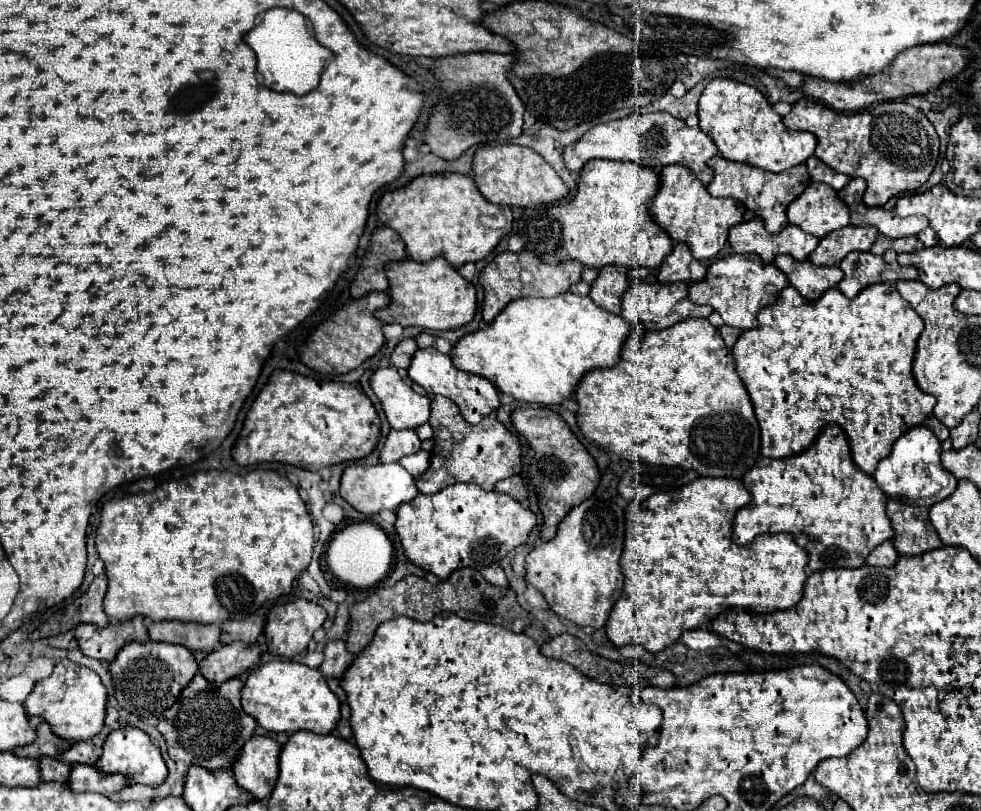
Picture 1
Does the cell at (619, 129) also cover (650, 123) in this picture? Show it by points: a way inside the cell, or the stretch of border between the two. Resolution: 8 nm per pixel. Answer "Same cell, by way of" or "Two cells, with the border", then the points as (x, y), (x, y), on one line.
Same cell, by way of (634, 129)

